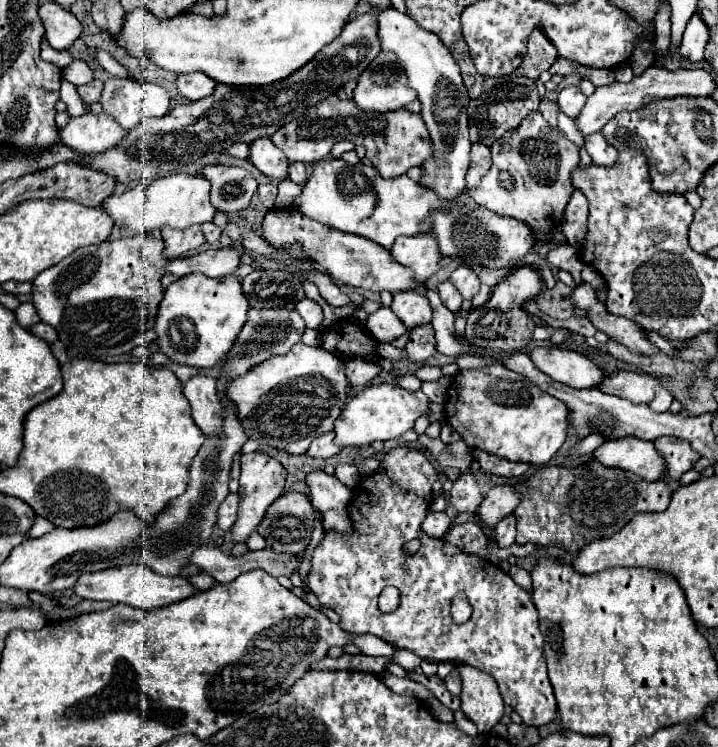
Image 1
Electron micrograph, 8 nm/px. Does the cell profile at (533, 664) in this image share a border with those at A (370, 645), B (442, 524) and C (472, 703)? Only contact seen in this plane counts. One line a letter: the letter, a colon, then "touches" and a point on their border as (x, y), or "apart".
A: touches (380, 638)
B: touches (425, 531)
C: touches (489, 675)

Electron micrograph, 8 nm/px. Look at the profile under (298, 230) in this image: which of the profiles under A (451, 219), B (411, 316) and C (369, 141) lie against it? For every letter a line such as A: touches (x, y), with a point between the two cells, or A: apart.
A: touches (339, 229)
B: touches (409, 290)
C: apart

